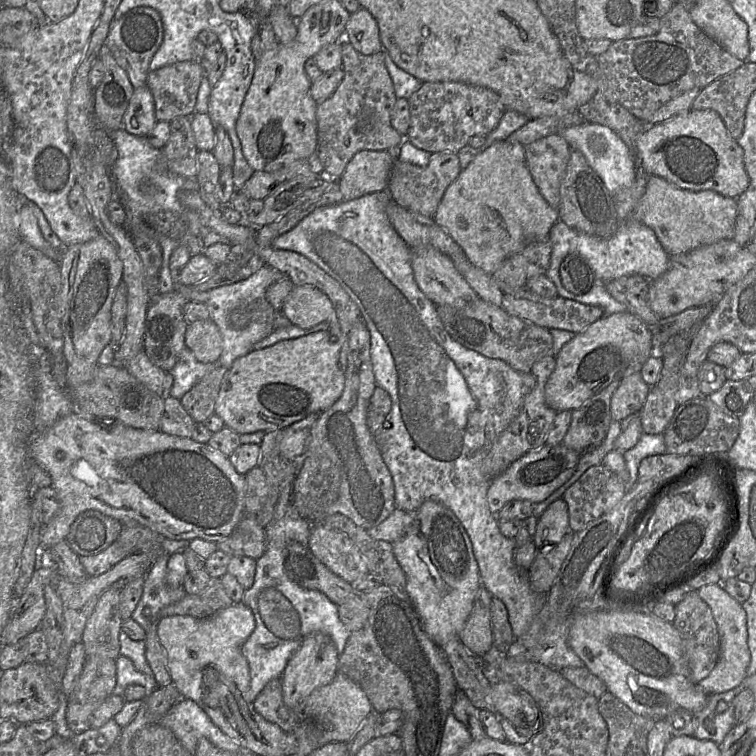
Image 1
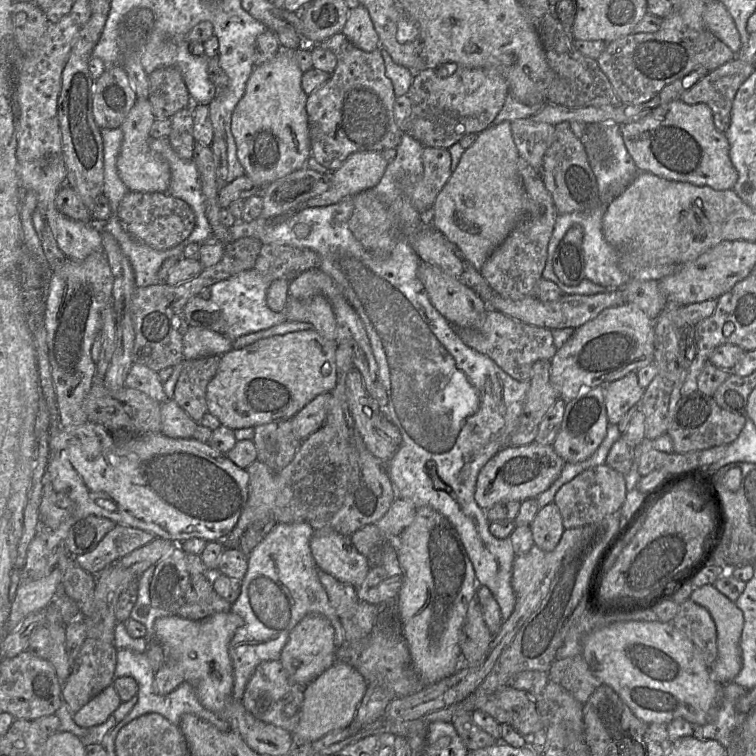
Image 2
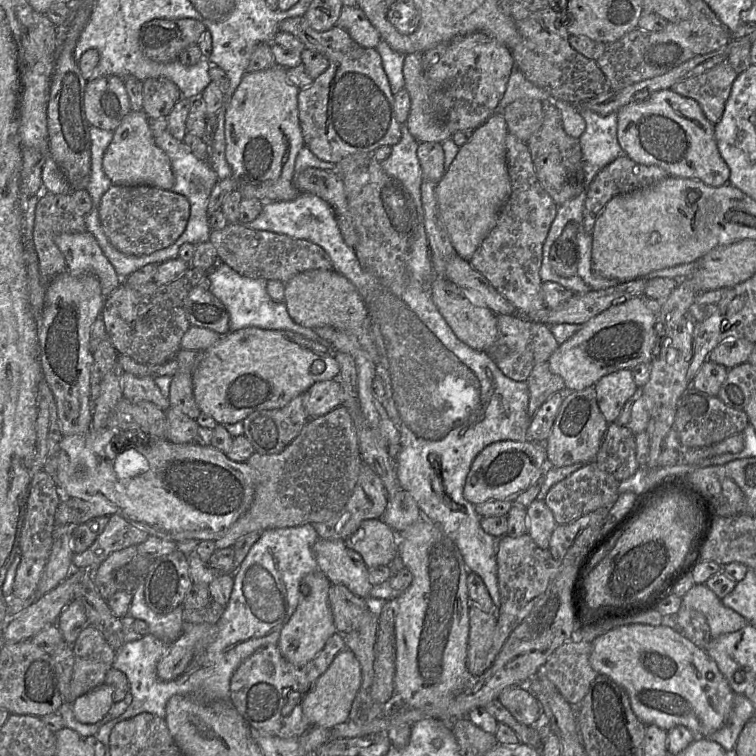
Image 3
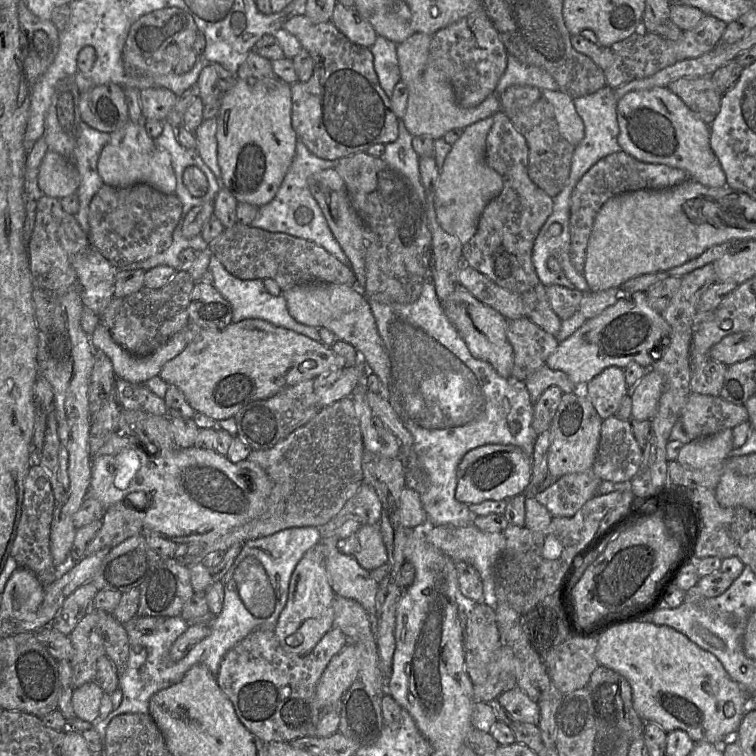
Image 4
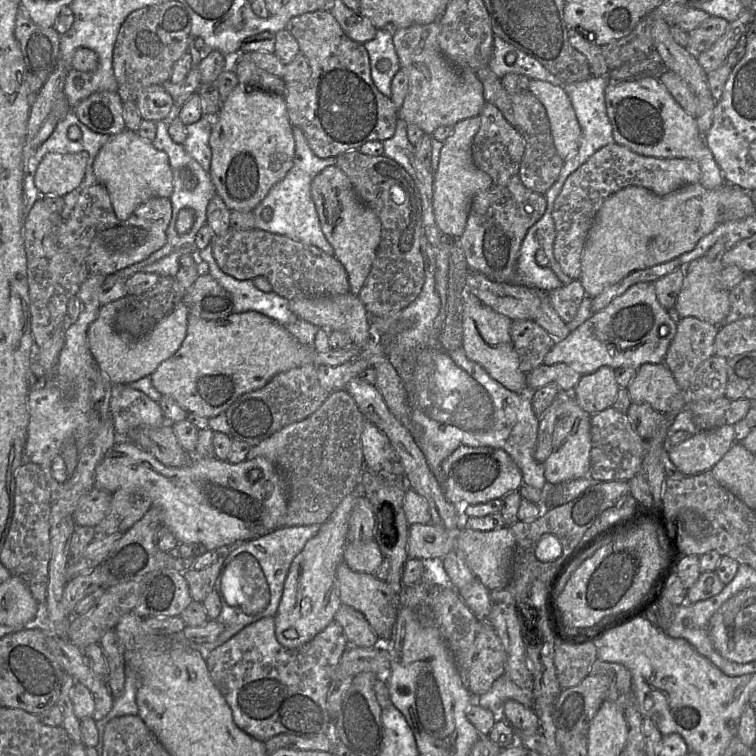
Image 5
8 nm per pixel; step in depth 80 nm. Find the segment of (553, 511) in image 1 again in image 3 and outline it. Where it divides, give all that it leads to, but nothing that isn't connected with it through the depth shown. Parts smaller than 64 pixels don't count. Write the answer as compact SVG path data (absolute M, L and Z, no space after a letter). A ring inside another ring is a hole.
M534 500L527 508L527 534L543 550L550 547L551 535L558 525L544 501Z

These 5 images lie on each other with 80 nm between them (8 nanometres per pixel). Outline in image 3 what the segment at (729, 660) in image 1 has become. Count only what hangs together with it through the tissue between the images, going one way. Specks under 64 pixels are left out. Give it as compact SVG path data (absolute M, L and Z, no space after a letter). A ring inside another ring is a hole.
M695 584L682 597L683 605L702 613L710 627L712 639L736 632L746 625L739 613L723 605L721 599L705 584Z

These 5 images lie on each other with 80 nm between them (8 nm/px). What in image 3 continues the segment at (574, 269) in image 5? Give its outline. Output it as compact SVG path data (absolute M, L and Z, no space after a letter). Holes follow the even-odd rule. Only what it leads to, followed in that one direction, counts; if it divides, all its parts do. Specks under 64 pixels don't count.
M622 155L601 169L585 189L583 227L592 233L595 222L607 203L615 196L648 187L669 177L667 171L657 165L639 164L627 155Z

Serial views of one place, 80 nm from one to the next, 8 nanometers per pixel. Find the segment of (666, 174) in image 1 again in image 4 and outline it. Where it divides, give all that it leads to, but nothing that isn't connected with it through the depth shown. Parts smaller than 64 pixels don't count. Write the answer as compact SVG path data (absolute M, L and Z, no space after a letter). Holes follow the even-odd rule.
M668 87L631 91L617 101L618 143L622 150L646 163L665 164L686 171L689 178L707 187L723 187L726 175L710 145L710 126L697 117Z

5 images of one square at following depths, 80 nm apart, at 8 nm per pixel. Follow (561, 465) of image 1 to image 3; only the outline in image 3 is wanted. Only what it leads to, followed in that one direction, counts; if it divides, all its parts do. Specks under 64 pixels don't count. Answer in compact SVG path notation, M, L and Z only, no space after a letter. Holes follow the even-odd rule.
M499 441L485 447L473 460L463 488L464 498L478 505L490 500L514 499L527 490L550 467L545 443Z

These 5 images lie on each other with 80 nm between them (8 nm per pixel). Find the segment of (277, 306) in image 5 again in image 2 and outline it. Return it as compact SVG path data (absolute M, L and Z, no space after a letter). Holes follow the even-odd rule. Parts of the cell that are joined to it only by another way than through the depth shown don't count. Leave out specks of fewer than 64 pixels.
M246 270L210 287L210 300L221 309L226 320L224 335L232 342L241 336L266 330L287 321L283 311L275 312L267 304L267 290L274 280L269 274Z

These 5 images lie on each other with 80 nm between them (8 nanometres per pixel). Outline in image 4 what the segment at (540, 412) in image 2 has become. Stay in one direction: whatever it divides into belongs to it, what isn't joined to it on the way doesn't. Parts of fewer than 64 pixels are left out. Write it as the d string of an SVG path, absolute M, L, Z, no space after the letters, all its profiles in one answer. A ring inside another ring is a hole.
M547 365L541 366L528 376L525 380L525 386L533 404L551 386L559 387L565 394L572 393L577 389L577 386L570 380L566 373L560 370L552 370Z

